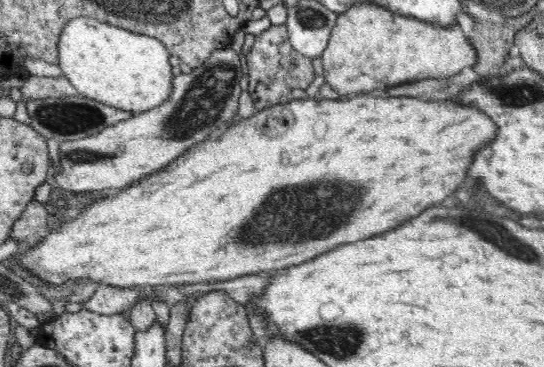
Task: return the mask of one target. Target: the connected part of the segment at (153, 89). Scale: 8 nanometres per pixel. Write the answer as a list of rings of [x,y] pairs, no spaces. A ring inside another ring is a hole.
[[[76,17],[64,27],[64,35],[60,37],[58,47],[58,65],[66,73],[66,79],[74,85],[80,97],[94,99],[98,103],[110,105],[114,109],[126,113],[146,113],[154,107],[164,105],[174,93],[174,65],[170,63],[170,51],[158,41],[138,33],[130,33],[126,29],[114,27],[110,23],[102,23],[90,17]]]

